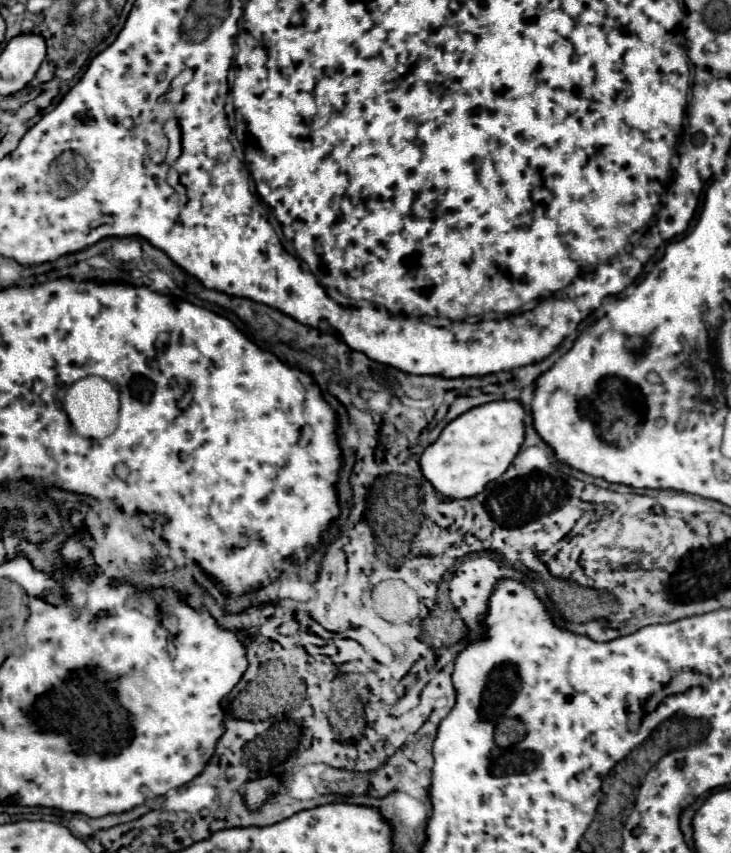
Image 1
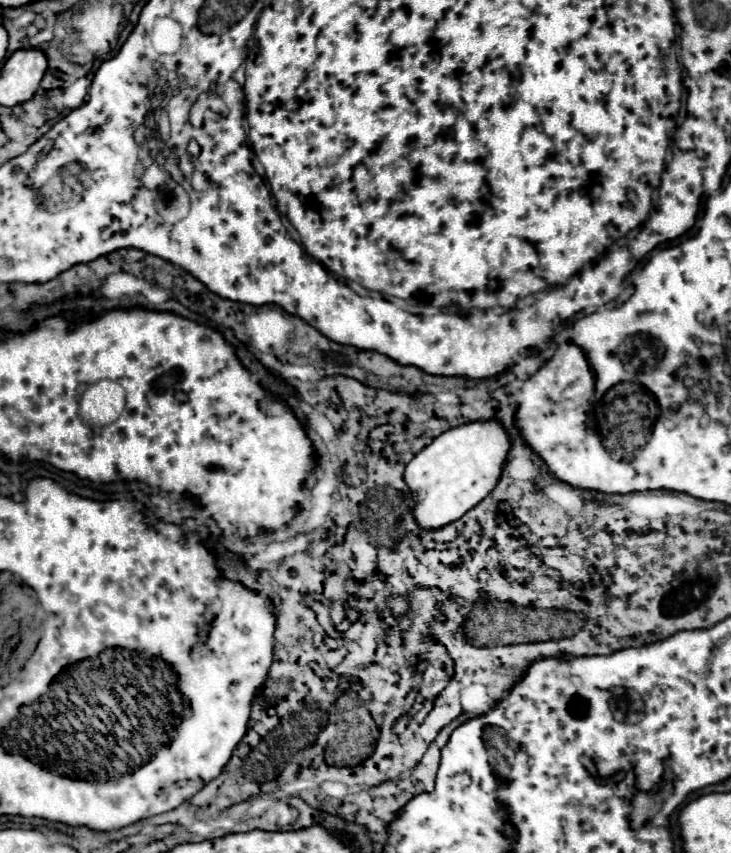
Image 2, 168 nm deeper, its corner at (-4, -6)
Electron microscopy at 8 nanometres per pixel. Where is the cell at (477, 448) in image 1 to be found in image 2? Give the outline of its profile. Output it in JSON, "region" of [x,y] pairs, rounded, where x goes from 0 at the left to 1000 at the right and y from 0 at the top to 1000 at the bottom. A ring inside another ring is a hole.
{"region":[[[633,497],[598,511],[557,544],[551,556],[568,586],[568,614],[576,621],[601,621],[655,591],[683,565],[696,523],[685,497]]]}

